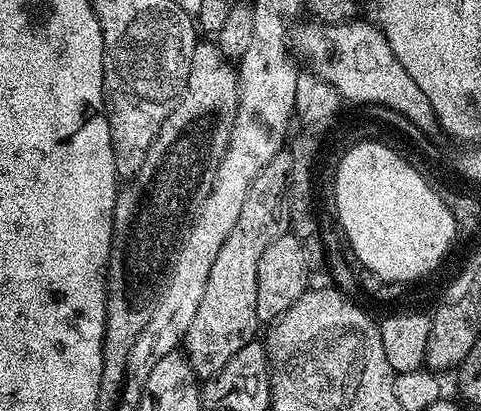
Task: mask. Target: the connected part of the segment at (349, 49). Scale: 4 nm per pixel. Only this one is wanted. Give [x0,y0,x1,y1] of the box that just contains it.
[292,19,438,135]

